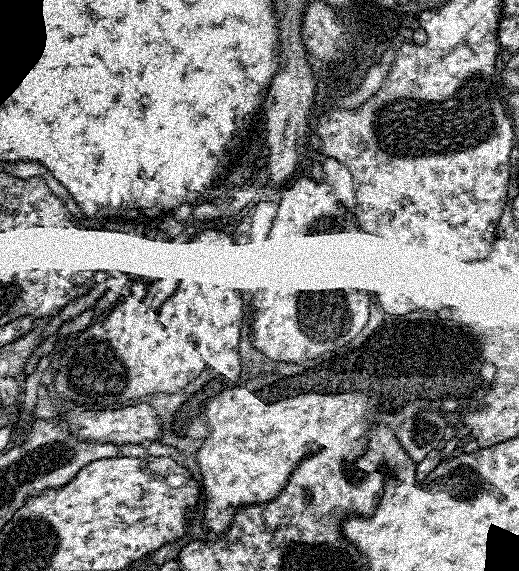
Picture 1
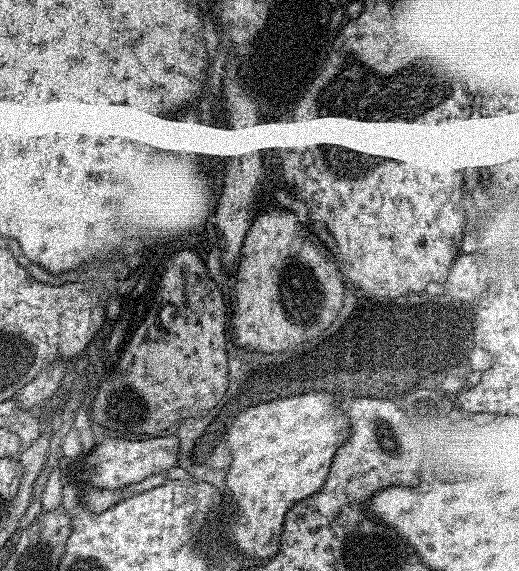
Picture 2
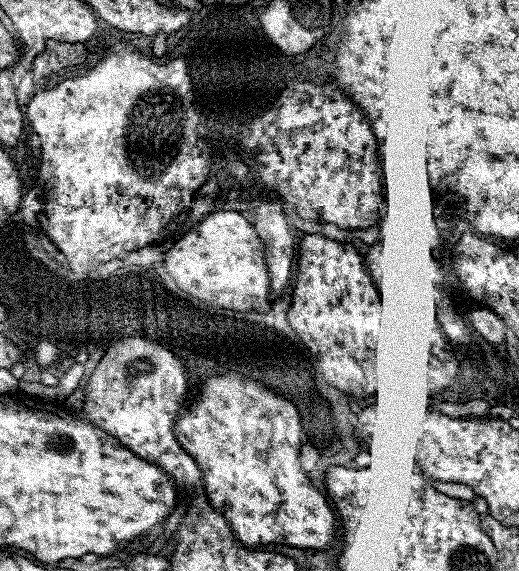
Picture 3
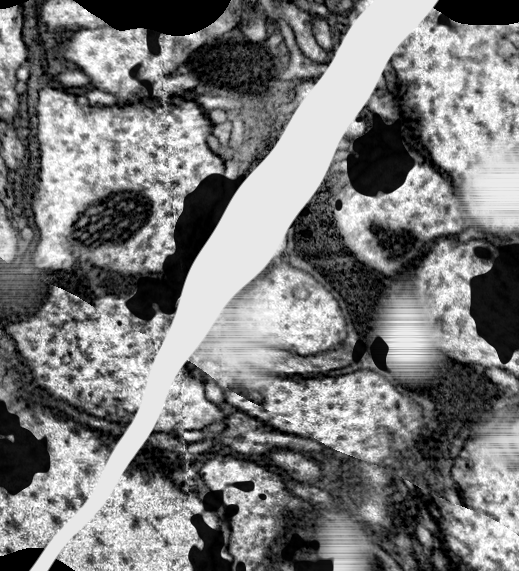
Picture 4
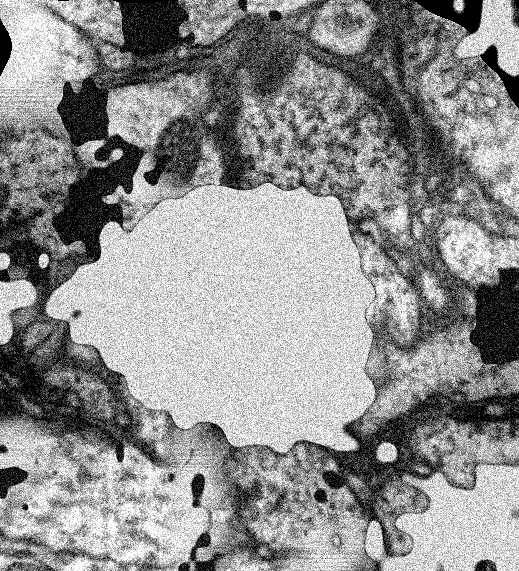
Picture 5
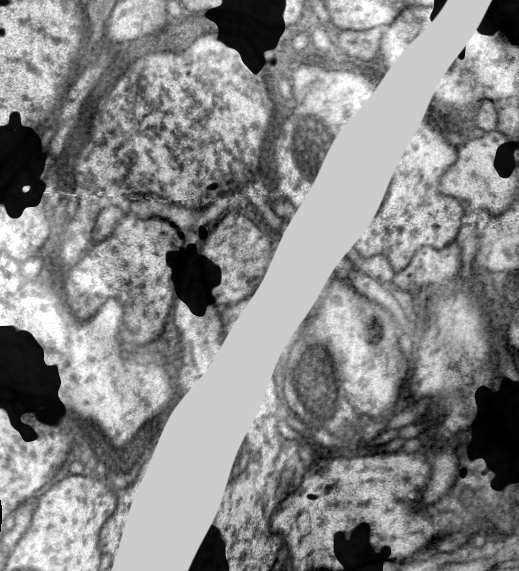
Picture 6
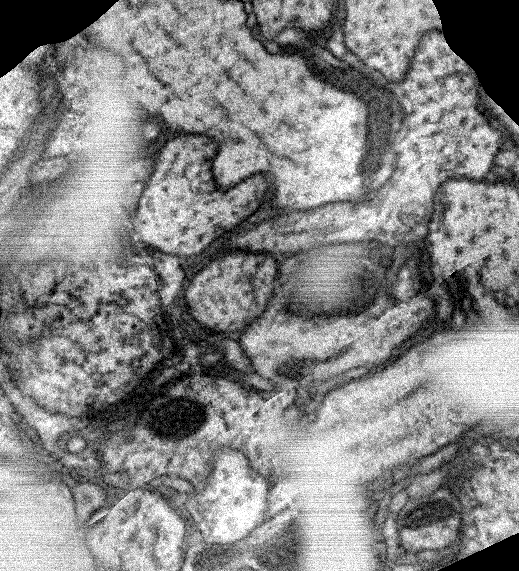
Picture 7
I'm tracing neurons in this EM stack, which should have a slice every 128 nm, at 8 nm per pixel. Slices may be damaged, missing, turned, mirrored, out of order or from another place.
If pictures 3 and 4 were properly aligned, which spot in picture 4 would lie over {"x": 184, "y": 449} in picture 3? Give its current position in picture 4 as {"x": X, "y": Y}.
{"x": 452, "y": 231}

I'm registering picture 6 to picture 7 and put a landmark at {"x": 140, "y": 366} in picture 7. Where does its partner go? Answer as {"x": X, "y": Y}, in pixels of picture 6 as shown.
{"x": 254, "y": 144}

